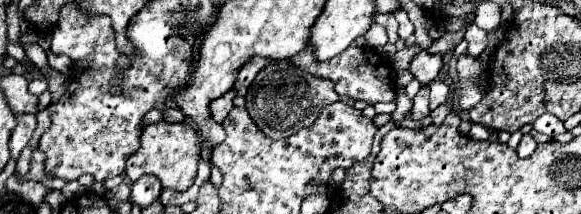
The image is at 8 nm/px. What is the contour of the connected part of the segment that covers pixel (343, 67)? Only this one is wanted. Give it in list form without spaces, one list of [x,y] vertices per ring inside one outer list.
[[[308,44],[302,52],[298,52],[296,56],[290,58],[290,62],[298,68],[304,68],[304,72],[316,76],[316,78],[326,78],[334,82],[334,90],[340,96],[348,96],[354,100],[364,100],[368,104],[376,104],[376,102],[394,102],[396,100],[396,86],[394,86],[394,72],[390,62],[380,54],[380,52],[372,52],[372,50],[364,50],[358,48],[356,44],[350,44],[342,54],[320,62],[314,56],[314,48]]]

